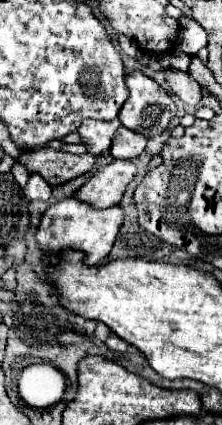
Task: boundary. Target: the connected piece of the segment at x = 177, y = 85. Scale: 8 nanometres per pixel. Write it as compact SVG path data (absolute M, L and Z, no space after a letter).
M168 67L164 79L170 85L170 91L174 95L178 95L186 105L196 107L200 103L200 99L202 99L202 87L198 85L198 81L188 71L178 71L178 69Z

